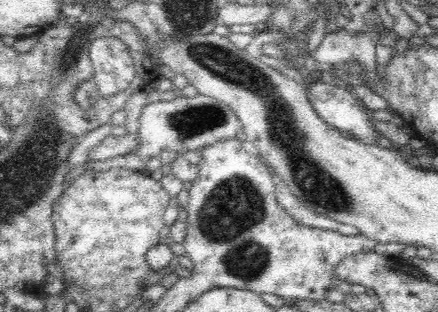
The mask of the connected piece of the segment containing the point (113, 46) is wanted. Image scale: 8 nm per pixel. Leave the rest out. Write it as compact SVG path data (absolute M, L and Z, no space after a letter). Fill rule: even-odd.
M107 36L99 37L91 45L91 62L94 66L94 75L76 86L73 102L83 110L91 110L94 102L102 96L111 96L124 91L136 77L136 64L130 56L127 43L122 38Z

